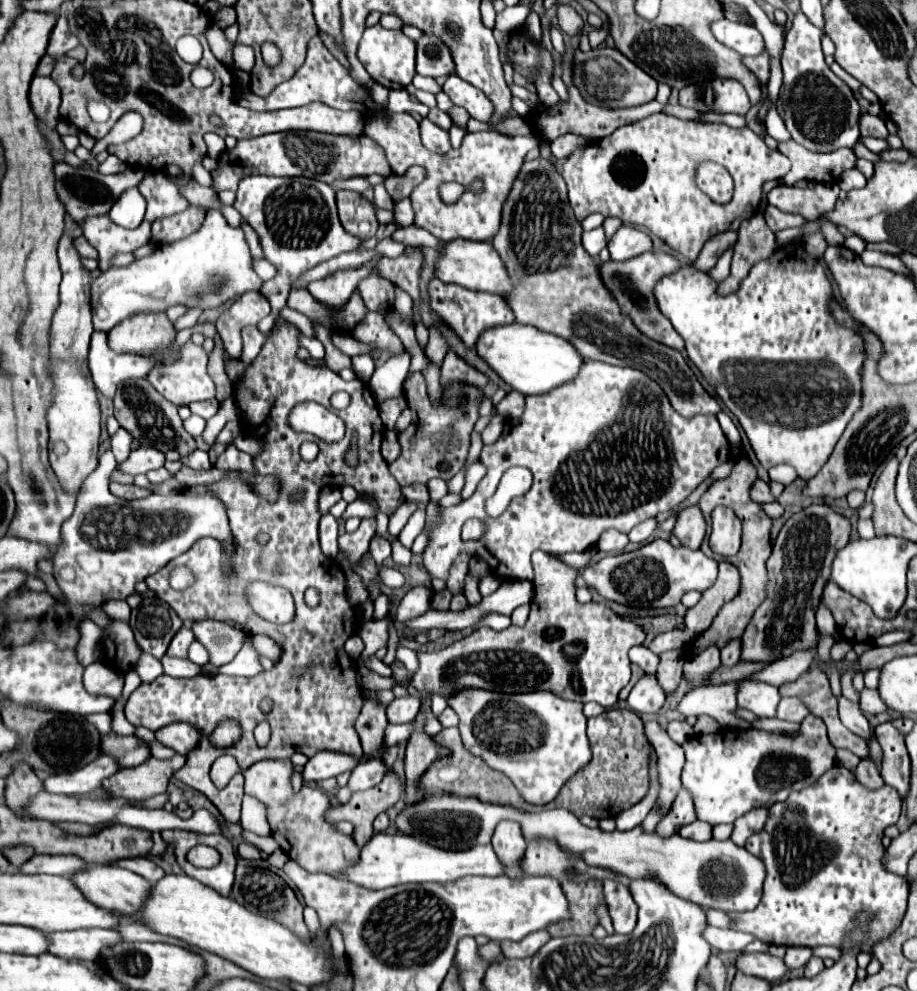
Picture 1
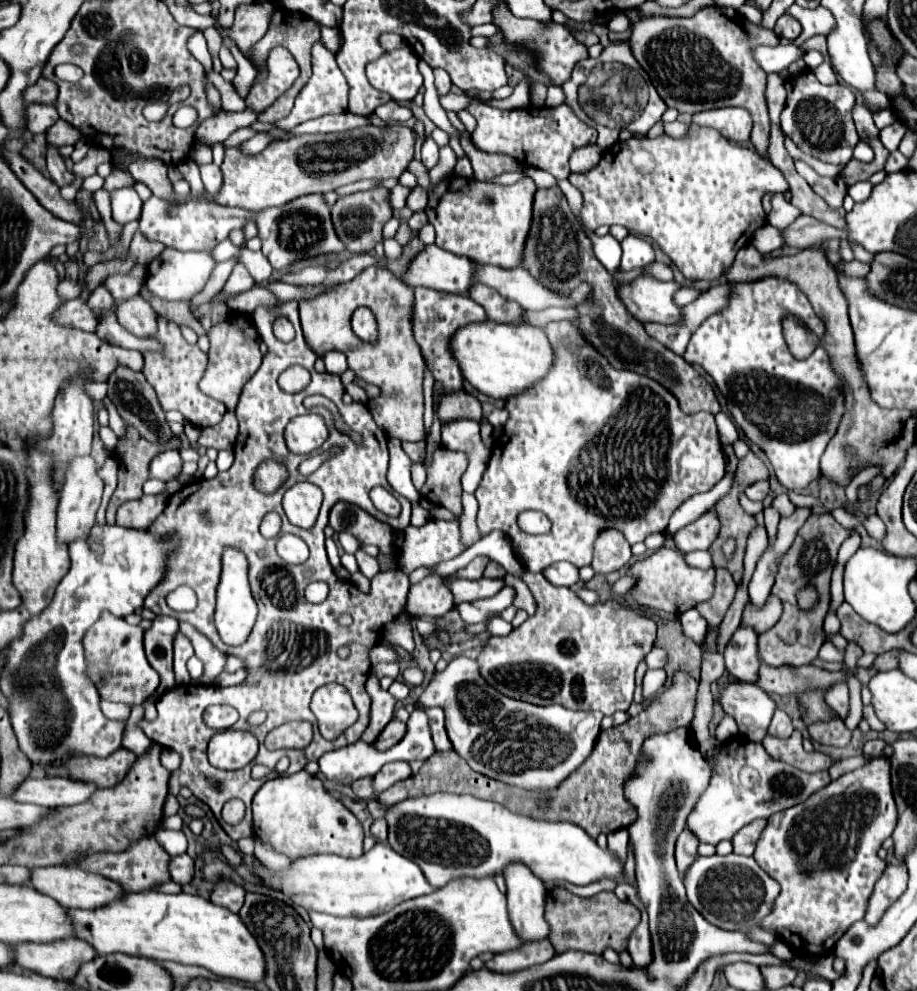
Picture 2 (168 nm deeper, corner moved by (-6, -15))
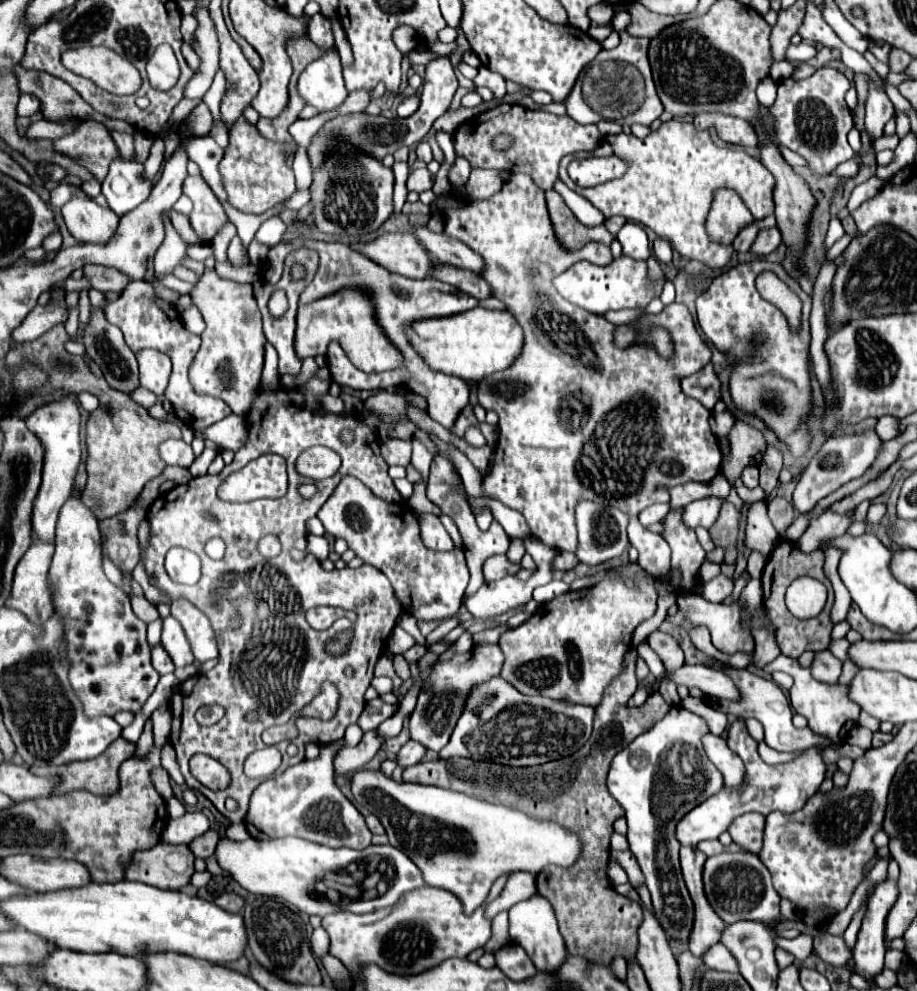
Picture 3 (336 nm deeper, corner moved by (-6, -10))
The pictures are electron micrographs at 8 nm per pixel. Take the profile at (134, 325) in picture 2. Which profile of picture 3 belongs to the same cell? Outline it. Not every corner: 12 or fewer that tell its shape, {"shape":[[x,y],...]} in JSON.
{"shape":[[84,265],[98,291],[124,291],[130,277],[104,265]]}

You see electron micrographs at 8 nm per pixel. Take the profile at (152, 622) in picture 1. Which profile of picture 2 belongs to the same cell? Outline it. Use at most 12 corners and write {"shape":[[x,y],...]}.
{"shape":[[156,616],[144,632],[150,666],[160,674],[158,694],[174,688],[172,646],[178,620]]}

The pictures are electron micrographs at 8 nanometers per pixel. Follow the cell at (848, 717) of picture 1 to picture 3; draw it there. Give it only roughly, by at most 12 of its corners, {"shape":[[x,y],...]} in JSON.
{"shape":[[826,649],[814,655],[814,679],[834,685],[842,661]]}

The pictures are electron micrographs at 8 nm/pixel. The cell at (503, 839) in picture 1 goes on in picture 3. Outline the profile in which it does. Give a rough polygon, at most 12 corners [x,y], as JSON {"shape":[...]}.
{"shape":[[540,895],[510,909],[510,937],[538,971],[568,959],[550,903]]}

